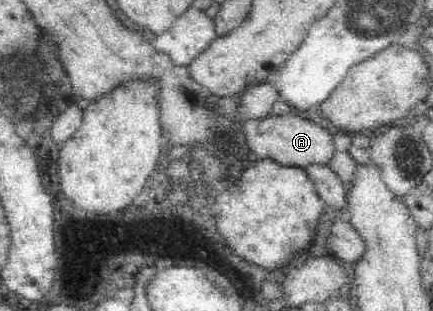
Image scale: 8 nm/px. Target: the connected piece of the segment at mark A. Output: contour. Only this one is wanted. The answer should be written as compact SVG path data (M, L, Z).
M297 111L286 115L267 115L265 118L238 122L241 134L245 136L253 155L270 158L285 167L302 167L311 163L328 164L334 155L334 144L330 133L315 121L309 121Z

